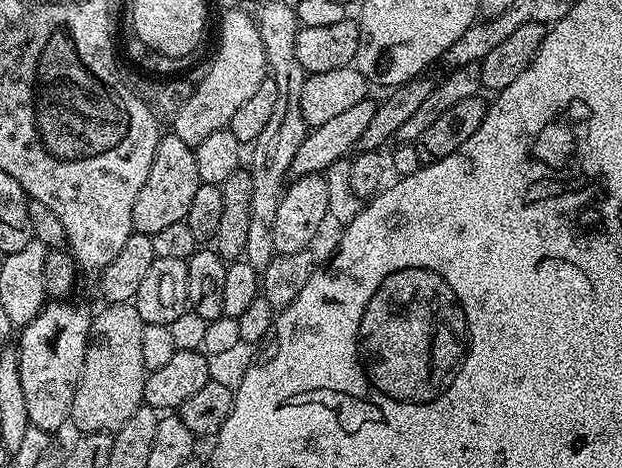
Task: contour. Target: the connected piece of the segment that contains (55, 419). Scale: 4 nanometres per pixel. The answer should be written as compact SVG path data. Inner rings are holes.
M55 299L44 304L41 312L27 325L22 326L20 333L23 334L17 342L21 388L25 390L29 419L32 426L41 428L50 435L71 420L73 395L85 367L93 320L90 312L87 314L81 306L70 305L63 300L67 299Z

